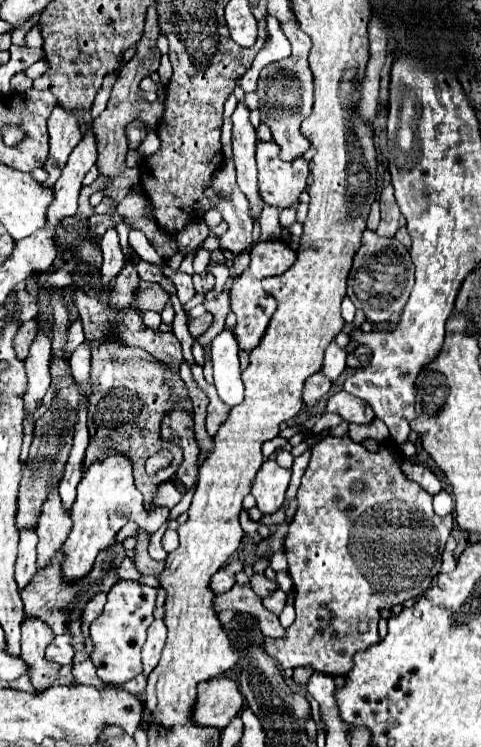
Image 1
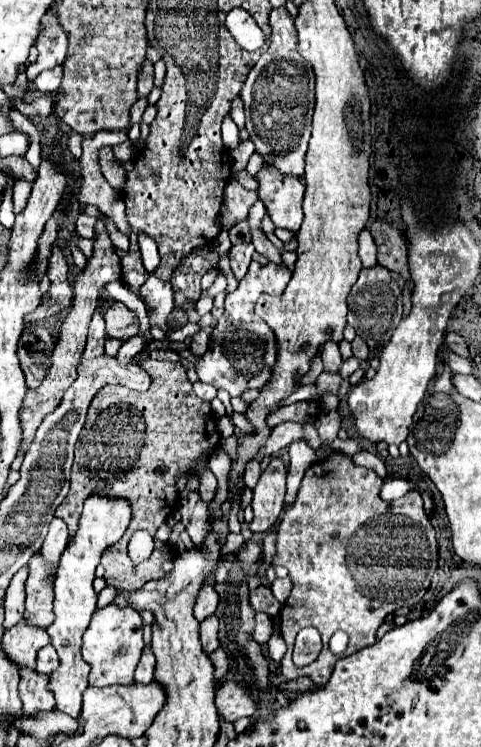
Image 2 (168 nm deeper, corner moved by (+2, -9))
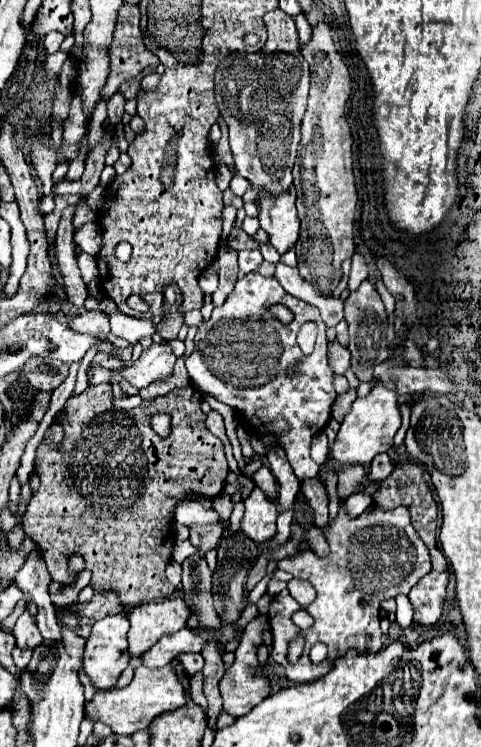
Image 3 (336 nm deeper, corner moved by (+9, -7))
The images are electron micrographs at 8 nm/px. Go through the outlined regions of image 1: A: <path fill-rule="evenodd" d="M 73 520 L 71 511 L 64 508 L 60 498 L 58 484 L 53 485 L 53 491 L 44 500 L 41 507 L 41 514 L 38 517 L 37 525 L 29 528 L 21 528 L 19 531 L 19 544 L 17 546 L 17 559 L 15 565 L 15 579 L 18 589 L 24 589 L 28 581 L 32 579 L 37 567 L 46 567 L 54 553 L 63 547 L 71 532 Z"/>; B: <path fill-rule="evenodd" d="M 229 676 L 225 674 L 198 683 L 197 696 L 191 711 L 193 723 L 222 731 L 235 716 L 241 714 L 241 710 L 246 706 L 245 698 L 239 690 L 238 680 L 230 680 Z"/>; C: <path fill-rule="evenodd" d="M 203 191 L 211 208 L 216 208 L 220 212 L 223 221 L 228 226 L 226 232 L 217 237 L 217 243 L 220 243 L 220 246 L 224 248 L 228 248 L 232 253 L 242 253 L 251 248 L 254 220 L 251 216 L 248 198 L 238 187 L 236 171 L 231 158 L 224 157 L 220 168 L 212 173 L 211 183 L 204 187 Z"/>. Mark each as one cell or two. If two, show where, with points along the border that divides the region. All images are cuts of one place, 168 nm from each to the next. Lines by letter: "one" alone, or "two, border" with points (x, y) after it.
A: two, border (37, 525), (35, 527), (38, 539), (36, 545), (37, 566)
B: one
C: one

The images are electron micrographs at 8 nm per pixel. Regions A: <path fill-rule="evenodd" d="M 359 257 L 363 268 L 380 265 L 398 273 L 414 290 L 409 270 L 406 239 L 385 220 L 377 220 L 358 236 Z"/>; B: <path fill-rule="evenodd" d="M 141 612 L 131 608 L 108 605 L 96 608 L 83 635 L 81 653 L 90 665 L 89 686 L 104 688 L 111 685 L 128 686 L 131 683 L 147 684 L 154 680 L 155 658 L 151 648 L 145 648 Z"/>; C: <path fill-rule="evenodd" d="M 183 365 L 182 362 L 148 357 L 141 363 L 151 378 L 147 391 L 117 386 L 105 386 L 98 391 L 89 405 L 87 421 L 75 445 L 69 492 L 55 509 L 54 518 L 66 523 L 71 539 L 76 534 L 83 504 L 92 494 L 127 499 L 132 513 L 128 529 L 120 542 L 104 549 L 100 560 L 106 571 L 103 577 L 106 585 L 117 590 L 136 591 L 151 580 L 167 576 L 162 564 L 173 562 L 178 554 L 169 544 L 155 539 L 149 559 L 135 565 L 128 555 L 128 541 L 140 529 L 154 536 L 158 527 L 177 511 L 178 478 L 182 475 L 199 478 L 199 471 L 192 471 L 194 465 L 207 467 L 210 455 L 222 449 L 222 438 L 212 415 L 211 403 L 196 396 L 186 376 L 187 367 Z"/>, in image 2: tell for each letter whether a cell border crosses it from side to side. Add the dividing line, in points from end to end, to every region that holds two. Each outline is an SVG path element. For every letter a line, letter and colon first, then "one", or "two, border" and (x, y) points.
A: two, border (368, 229), (376, 248), (377, 263)
B: two, border (145, 648), (141, 652), (139, 661), (134, 669), (135, 681)
C: one

